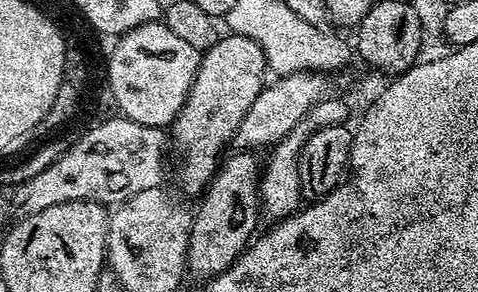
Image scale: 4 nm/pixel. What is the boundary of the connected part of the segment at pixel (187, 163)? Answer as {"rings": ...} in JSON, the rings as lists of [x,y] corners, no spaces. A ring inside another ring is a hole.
{"rings":[[[226,33],[219,44],[201,54],[201,63],[189,95],[185,97],[177,118],[171,123],[172,145],[174,142],[181,149],[177,182],[183,193],[204,195],[219,169],[221,149],[232,143],[234,132],[247,116],[247,108],[255,104],[255,96],[259,96],[262,86],[266,85],[265,74],[267,67],[263,48],[247,36]]]}

